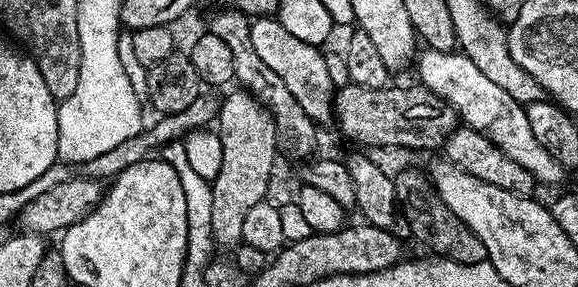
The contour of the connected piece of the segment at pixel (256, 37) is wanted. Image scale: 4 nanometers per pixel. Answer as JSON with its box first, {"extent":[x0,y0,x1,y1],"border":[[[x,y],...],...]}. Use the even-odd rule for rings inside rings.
{"extent":[250,16,334,124],"border":[[[265,16],[252,22],[250,42],[254,44],[254,52],[262,56],[266,68],[274,68],[274,72],[278,72],[282,84],[290,88],[290,96],[294,96],[294,100],[302,104],[302,112],[306,112],[306,116],[310,116],[317,124],[333,121],[334,87],[329,69],[326,68],[325,52],[321,47],[302,44],[302,40],[290,36],[290,32],[282,28],[275,16]]]}

